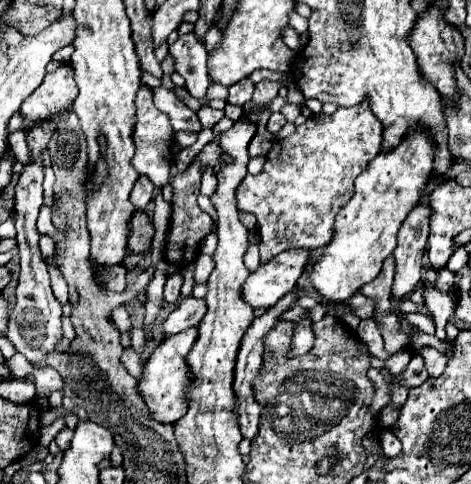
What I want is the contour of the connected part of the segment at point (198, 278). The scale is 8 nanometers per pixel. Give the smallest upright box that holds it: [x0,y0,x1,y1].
[193,254,215,284]

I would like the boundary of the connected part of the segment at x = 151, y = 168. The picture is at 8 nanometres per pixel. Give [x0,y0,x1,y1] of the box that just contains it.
[133,86,173,188]

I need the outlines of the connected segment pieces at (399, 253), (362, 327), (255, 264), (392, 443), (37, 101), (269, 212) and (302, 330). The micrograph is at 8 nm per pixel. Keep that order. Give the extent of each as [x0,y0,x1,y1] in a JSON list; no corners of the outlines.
[[391,204,431,300],[356,318,390,360],[245,244,261,272],[380,430,401,458],[19,66,77,132],[237,102,381,262],[289,316,315,358]]

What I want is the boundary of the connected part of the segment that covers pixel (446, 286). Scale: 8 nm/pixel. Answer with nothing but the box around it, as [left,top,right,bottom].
[436,267,455,292]

